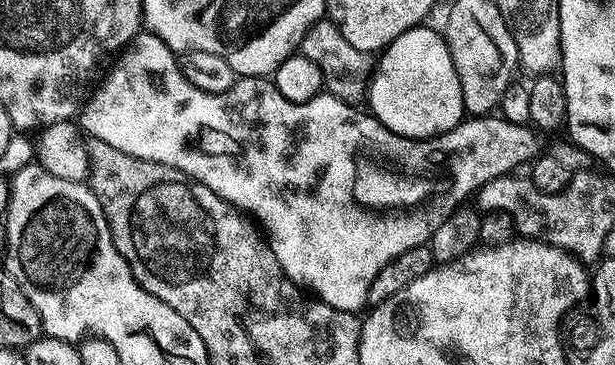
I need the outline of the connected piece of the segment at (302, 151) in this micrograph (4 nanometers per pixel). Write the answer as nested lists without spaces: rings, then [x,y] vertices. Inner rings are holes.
[[[139,32],[130,43],[117,55],[118,63],[110,70],[110,75],[98,86],[98,91],[91,93],[85,99],[80,110],[80,126],[90,138],[104,140],[104,144],[112,144],[112,148],[120,148],[120,152],[128,152],[128,156],[136,156],[140,160],[152,160],[156,164],[164,164],[176,168],[186,174],[187,179],[212,188],[234,207],[247,215],[264,231],[264,237],[269,242],[276,260],[280,260],[280,268],[298,286],[305,288],[311,295],[317,296],[332,308],[340,308],[351,312],[361,311],[361,306],[367,305],[368,288],[376,280],[376,276],[393,258],[399,258],[408,248],[416,248],[429,243],[430,238],[454,215],[455,210],[467,201],[469,196],[477,195],[485,182],[513,175],[517,166],[525,167],[539,157],[538,142],[534,138],[535,131],[529,125],[511,125],[503,116],[470,116],[459,126],[435,138],[405,138],[392,132],[373,114],[357,105],[340,100],[336,95],[323,92],[312,100],[293,102],[284,100],[274,87],[269,77],[243,78],[239,77],[228,88],[228,92],[213,94],[196,88],[182,74],[178,67],[175,51],[170,50],[164,40],[160,40],[149,32]]]

